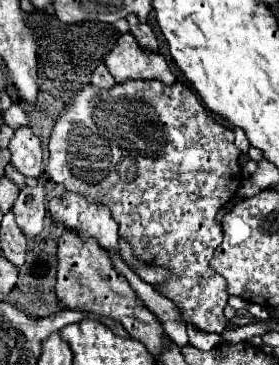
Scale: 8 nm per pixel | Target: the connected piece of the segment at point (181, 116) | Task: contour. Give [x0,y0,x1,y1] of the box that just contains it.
[47,80,241,334]

